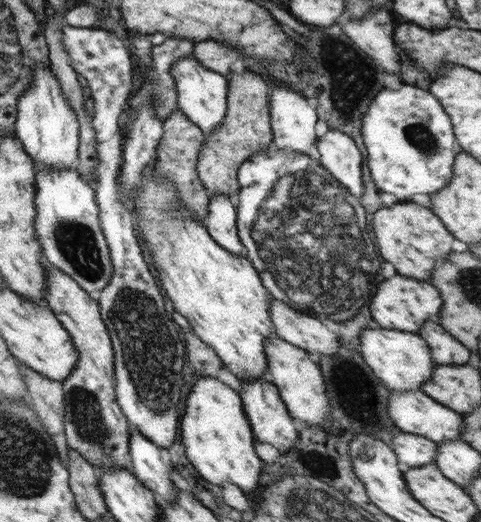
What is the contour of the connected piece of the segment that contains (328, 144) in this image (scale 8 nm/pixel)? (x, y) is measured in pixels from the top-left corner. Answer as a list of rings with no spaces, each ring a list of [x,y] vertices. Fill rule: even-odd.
[[[330,128],[325,135],[318,138],[317,150],[321,154],[321,165],[332,177],[361,199],[364,191],[362,163],[363,155],[346,133]]]

